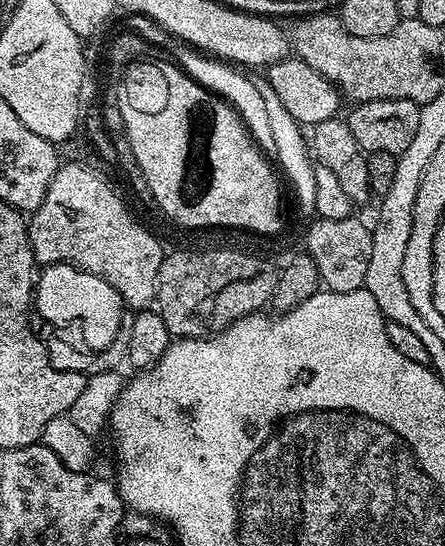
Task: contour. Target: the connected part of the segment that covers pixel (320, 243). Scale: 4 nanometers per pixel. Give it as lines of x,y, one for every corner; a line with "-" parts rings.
358,215
349,218
312,219
307,232
305,251
312,256
320,271
322,287
329,292
352,292
365,285
365,274
373,258
372,229
358,220

